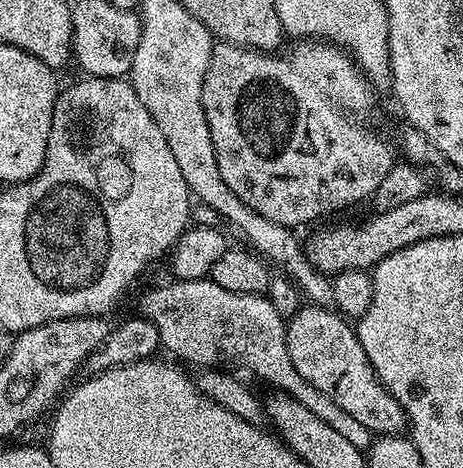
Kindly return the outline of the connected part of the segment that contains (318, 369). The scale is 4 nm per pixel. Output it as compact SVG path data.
M319 304L301 306L288 317L285 333L291 366L295 366L315 390L336 400L338 406L377 436L400 436L406 431L403 406L385 389L367 358L367 350L363 350L359 342L356 327L339 311Z

